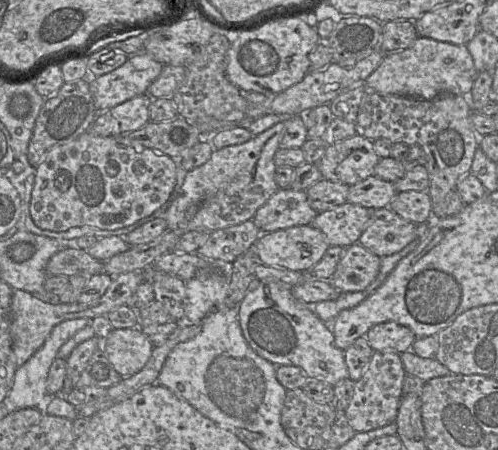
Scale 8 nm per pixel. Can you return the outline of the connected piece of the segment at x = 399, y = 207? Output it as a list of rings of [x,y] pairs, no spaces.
[[[428,192],[397,193],[388,207],[403,219],[417,225],[428,223],[432,218],[432,201]]]

